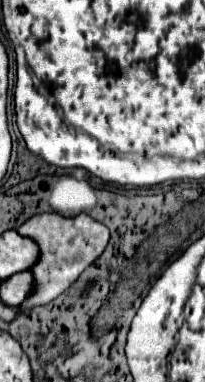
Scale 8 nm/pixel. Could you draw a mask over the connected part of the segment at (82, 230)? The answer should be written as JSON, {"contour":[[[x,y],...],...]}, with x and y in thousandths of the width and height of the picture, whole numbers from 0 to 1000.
{"contour":[[[288,555],[171,560],[141,576],[122,576],[83,597],[83,607],[171,628],[200,649],[200,681],[180,681],[180,691],[161,691],[151,702],[161,733],[180,733],[180,754],[161,754],[161,775],[141,775],[141,785],[122,785],[122,796],[102,796],[83,817],[122,817],[171,801],[229,796],[288,770],[307,770],[395,723],[395,712],[512,654],[532,628],[532,597],[502,581],[444,571],[424,555],[395,555],[346,571]]]}

